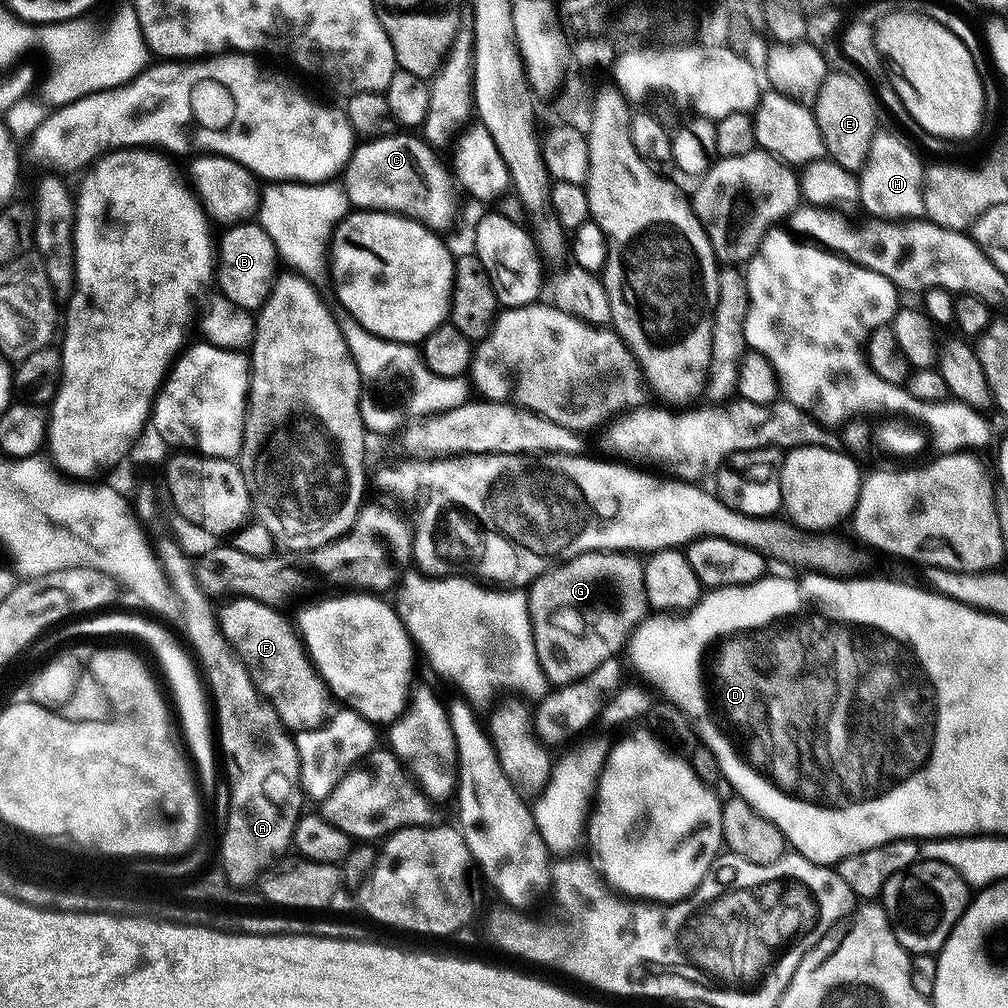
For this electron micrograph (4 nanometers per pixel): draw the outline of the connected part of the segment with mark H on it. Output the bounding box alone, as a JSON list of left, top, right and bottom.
[858,130,926,222]

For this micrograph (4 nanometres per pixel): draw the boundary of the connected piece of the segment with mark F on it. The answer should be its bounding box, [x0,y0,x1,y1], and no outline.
[218,596,333,733]

